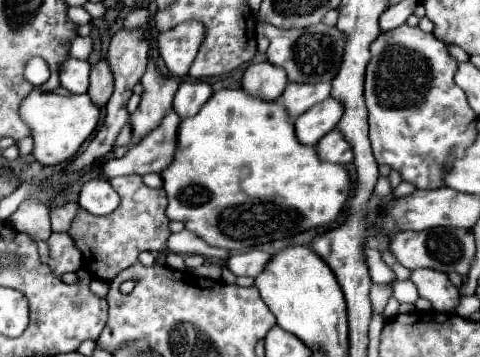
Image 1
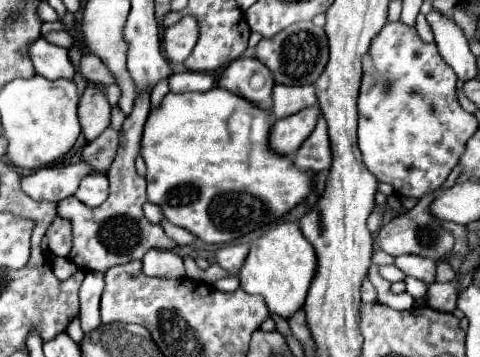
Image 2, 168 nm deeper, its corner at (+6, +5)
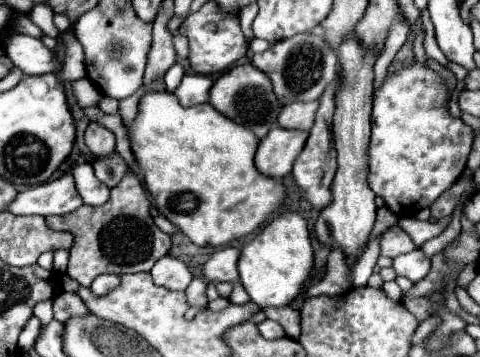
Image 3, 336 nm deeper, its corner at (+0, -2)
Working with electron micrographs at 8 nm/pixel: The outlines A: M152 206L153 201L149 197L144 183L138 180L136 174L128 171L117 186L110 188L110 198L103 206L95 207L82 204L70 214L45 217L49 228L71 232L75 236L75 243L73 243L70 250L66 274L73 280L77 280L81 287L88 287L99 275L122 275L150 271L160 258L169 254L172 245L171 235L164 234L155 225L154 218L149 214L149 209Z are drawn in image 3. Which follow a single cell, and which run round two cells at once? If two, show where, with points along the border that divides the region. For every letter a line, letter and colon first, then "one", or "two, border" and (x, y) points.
A: one

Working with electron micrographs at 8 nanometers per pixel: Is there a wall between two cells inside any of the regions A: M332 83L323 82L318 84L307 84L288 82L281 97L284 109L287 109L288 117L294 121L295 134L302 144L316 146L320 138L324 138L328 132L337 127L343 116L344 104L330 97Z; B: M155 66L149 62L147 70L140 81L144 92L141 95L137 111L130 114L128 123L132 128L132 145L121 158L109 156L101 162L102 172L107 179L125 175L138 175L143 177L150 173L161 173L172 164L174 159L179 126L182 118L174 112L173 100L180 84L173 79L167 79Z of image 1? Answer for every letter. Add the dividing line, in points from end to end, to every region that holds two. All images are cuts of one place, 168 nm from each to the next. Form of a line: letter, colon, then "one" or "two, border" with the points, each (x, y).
A: two, border (329, 97), (313, 105), (293, 120)
B: two, border (173, 111), (170, 110), (145, 137), (132, 143)

